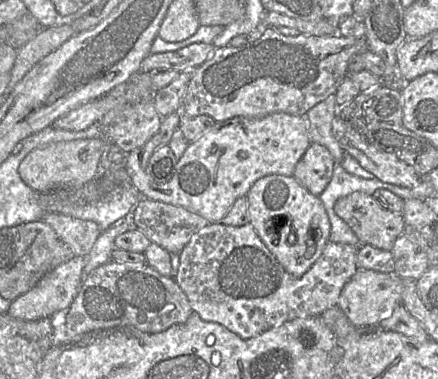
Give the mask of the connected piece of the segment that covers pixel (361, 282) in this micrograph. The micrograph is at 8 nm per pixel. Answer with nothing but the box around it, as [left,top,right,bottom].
[338,269,402,328]

